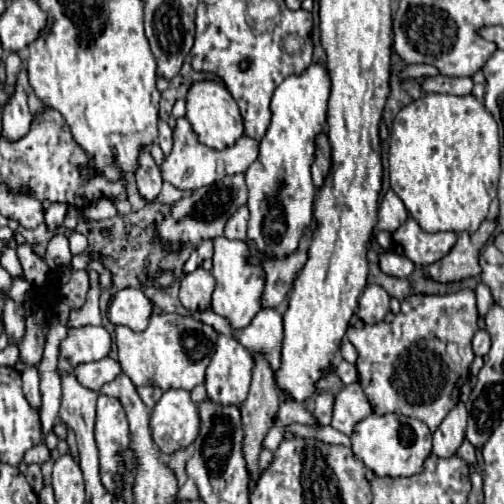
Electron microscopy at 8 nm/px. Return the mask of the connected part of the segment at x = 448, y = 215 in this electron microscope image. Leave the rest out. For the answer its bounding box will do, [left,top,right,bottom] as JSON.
[388,93,500,233]

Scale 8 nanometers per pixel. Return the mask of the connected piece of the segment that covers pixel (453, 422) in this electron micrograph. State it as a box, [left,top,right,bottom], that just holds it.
[432,403,466,457]

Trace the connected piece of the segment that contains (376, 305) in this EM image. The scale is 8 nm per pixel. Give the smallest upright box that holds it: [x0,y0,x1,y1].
[358,285,390,323]

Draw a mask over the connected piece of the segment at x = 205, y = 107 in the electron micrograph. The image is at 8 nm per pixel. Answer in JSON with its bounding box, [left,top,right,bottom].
[186,81,244,151]

